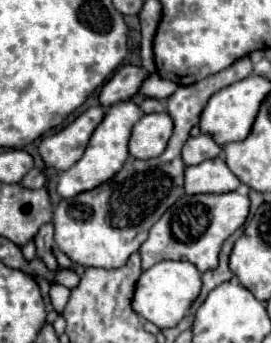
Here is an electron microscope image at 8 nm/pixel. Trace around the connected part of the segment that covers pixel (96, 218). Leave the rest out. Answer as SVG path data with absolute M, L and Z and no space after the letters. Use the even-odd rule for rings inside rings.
M242 57L242 59L238 59L234 65L230 65L228 69L224 69L224 71L220 71L220 73L214 73L214 75L210 75L210 77L198 81L198 83L180 85L180 87L176 89L176 93L168 99L168 113L170 113L172 119L174 119L174 135L172 135L172 139L168 141L166 151L164 151L162 155L158 155L158 157L154 157L154 159L146 159L146 161L142 161L142 159L128 159L126 165L124 165L110 181L102 183L100 187L96 187L96 189L92 189L92 191L80 193L80 195L76 195L76 197L72 197L72 199L62 199L62 201L56 205L54 217L52 217L52 223L54 223L54 229L56 229L54 241L56 241L58 249L60 249L62 253L66 253L74 263L84 265L84 267L102 267L102 269L122 267L122 265L128 261L128 257L130 257L134 251L138 251L138 247L144 243L144 239L146 239L146 235L148 235L152 223L156 223L156 221L164 215L164 211L166 211L168 207L172 207L172 205L182 197L182 193L184 193L184 169L186 169L186 165L184 165L184 161L182 161L182 147L184 147L186 139L190 137L192 127L198 125L200 115L202 115L202 109L206 107L208 99L210 99L216 91L220 91L220 89L232 85L234 81L240 81L240 79L248 77L250 73L252 73L250 57Z

